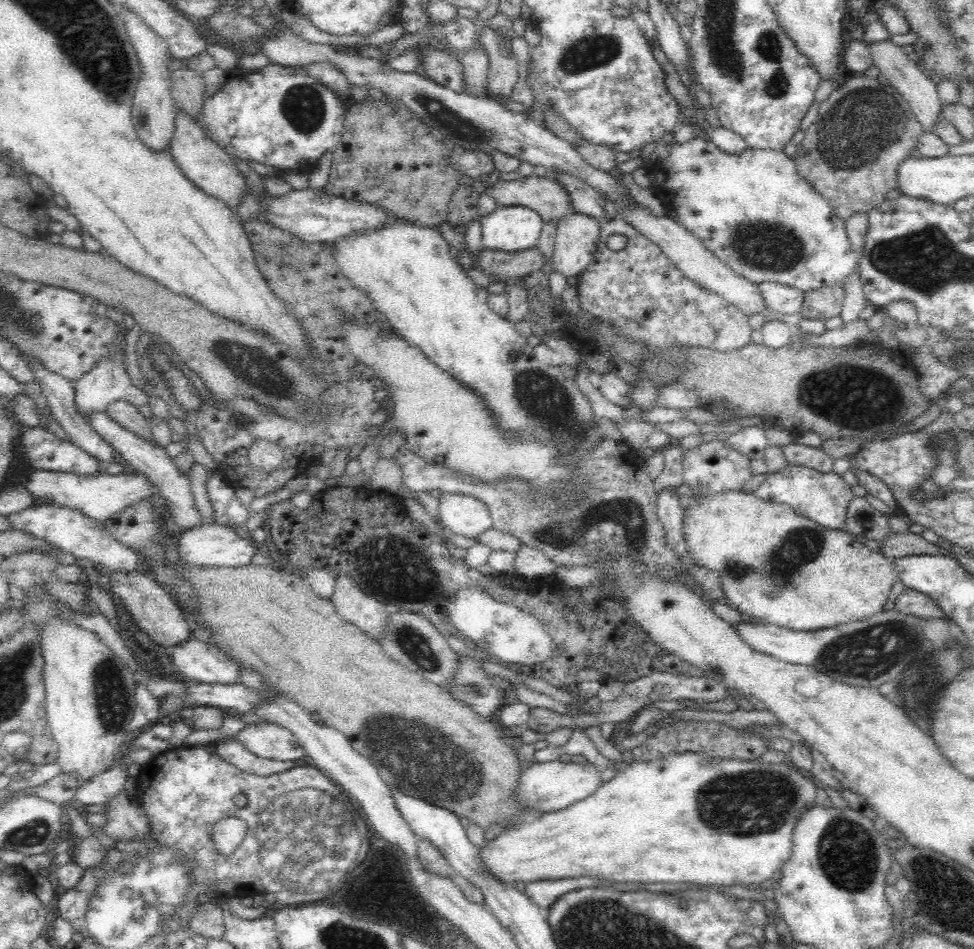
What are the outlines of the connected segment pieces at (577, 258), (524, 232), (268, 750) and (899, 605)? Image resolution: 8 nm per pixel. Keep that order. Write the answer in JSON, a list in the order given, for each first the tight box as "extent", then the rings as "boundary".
[{"extent":[549,213,601,277],"boundary":[[[568,213],[557,222],[555,250],[549,269],[576,277],[590,264],[600,244],[601,226],[584,213]]]},{"extent":[481,206,544,252],"boundary":[[[500,206],[481,217],[483,247],[504,252],[537,246],[544,222],[526,206]]]},{"extent":[236,723,305,760],"boundary":[[[272,723],[248,725],[236,735],[246,750],[270,760],[296,760],[305,756],[304,749],[290,731]]]},{"extent":[894,587,948,620],"boundary":[[[907,587],[902,594],[898,596],[894,610],[902,612],[903,614],[918,616],[923,620],[948,618],[946,614],[942,613],[942,609],[936,605],[933,598],[928,597],[926,594],[918,593],[916,590]]]}]

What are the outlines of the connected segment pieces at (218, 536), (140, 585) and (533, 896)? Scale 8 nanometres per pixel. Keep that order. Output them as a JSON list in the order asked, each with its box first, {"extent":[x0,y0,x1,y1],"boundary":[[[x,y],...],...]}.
[{"extent":[178,522,256,567],"boundary":[[[214,522],[186,529],[178,540],[180,559],[191,565],[198,566],[232,566],[241,567],[252,562],[256,540],[250,542],[238,535],[233,528]]]},{"extent":[110,571,193,655],"boundary":[[[135,571],[133,574],[111,573],[110,590],[116,594],[134,618],[140,629],[156,644],[164,647],[168,655],[176,646],[193,638],[191,624],[175,603],[174,597],[165,591],[148,574]]]},{"extent":[525,876,606,918],"boundary":[[[576,876],[574,878],[562,878],[558,880],[546,879],[538,882],[528,882],[525,886],[525,894],[541,910],[541,915],[548,918],[548,910],[566,892],[596,886],[606,880],[592,876]]]}]

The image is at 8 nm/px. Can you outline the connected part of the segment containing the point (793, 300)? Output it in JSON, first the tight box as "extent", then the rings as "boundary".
{"extent":[757,281,806,314],"boundary":[[[772,281],[757,283],[757,285],[762,293],[762,299],[766,301],[766,308],[782,314],[797,314],[802,308],[806,292]]]}

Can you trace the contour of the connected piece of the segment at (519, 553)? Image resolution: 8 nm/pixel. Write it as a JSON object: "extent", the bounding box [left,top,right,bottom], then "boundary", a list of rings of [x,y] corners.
{"extent":[514,544,555,580],"boundary":[[[523,544],[515,552],[514,568],[514,574],[524,580],[532,580],[553,574],[555,564],[541,550]]]}

